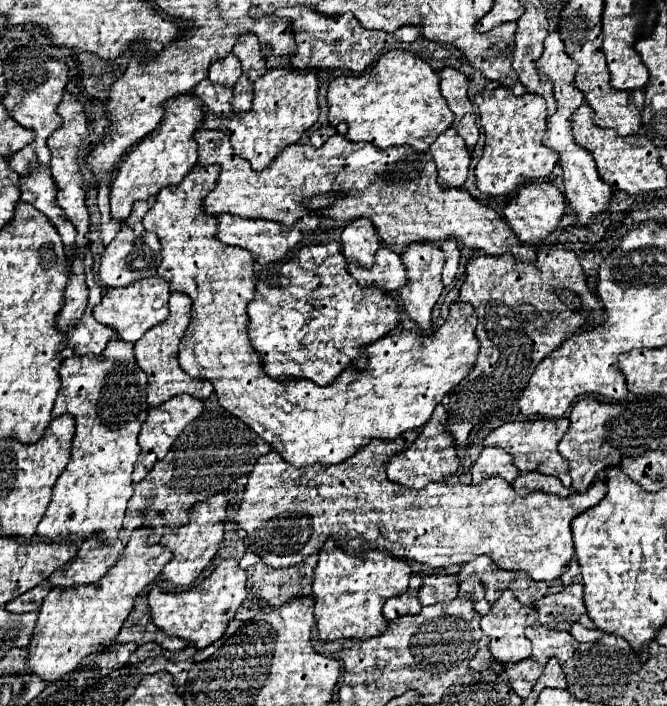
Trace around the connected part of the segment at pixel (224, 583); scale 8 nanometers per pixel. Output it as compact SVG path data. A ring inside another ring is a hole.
M226 559L212 571L210 577L206 577L200 585L190 587L186 591L170 593L160 587L154 587L148 593L148 607L150 607L152 623L160 631L164 631L166 635L180 637L188 645L194 645L196 649L204 649L224 635L230 619L234 619L246 595L248 595L246 573L238 567L234 559Z

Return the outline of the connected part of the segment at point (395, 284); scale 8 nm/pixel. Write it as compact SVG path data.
M380 247L376 253L376 261L372 269L362 269L360 265L348 265L350 275L360 283L360 287L376 285L384 291L396 291L398 287L406 285L406 269L392 249Z

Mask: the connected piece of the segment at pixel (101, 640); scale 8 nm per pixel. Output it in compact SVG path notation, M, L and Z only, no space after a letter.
M136 529L122 553L122 559L94 585L76 585L72 589L52 589L38 613L34 633L28 649L28 671L48 683L72 673L90 655L102 653L112 643L128 613L134 607L134 599L140 591L156 581L162 567L168 563L172 553L162 545L148 545L148 529Z

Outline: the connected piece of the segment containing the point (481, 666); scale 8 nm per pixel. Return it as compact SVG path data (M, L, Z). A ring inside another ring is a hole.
M488 646L479 649L476 655L470 660L470 668L474 669L474 671L484 671L489 668L489 658L492 658L489 652Z

